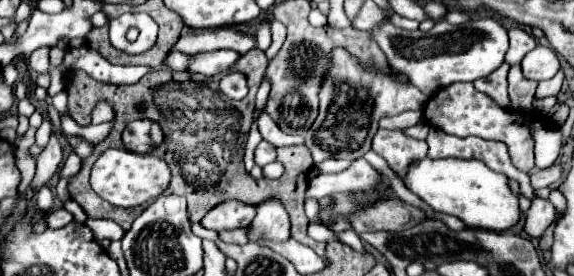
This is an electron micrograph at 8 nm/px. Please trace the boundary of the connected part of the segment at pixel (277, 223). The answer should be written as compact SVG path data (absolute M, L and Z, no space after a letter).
M269 197L267 201L257 205L257 215L253 223L249 225L249 237L251 241L257 241L261 237L273 239L273 241L285 241L289 239L289 215L279 201L279 197Z

